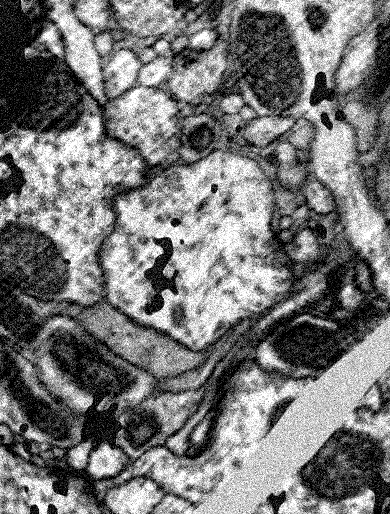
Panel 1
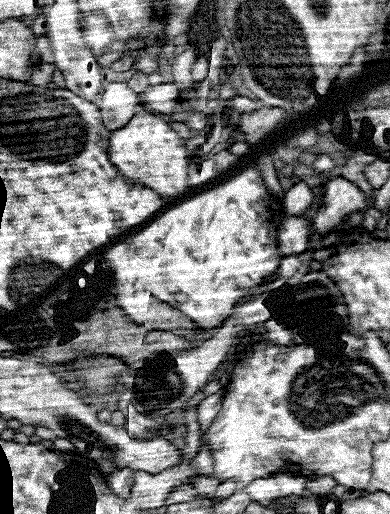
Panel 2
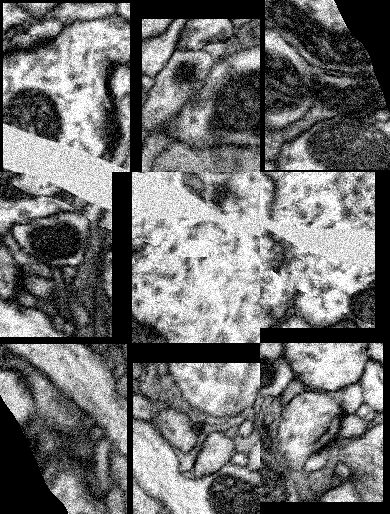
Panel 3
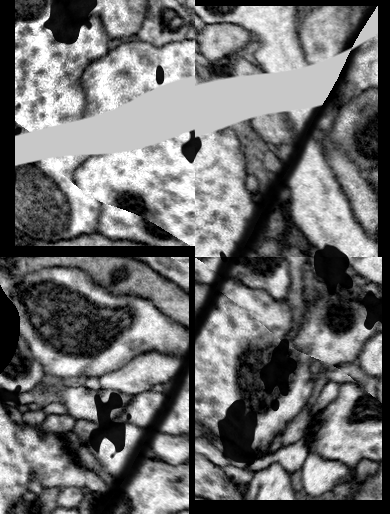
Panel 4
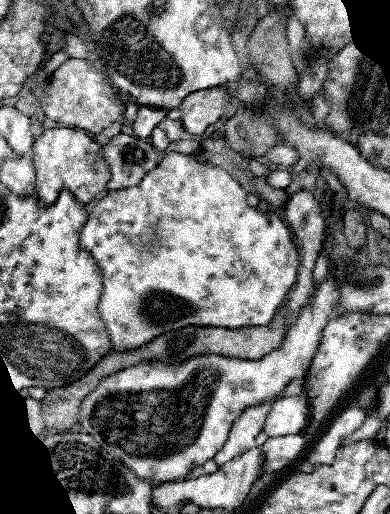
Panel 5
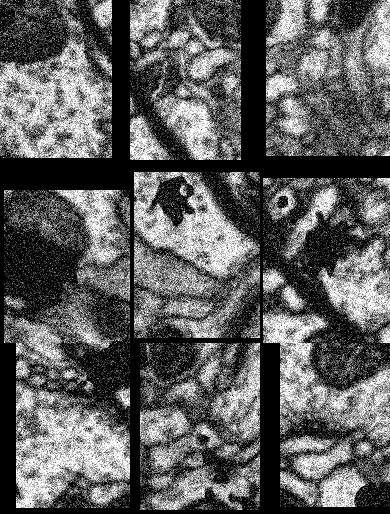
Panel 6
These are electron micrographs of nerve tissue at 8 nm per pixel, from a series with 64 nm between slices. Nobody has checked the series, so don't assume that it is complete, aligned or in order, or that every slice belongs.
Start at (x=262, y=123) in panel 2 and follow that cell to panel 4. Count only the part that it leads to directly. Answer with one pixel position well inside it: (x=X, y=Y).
(x=218, y=40)

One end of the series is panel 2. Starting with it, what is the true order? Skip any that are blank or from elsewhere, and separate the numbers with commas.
2, 6, 1, 3, 4, 5

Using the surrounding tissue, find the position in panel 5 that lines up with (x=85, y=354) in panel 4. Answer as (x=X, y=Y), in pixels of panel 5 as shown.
(x=186, y=443)

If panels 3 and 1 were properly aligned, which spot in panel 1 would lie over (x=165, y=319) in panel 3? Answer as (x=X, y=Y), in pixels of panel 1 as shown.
(x=260, y=244)

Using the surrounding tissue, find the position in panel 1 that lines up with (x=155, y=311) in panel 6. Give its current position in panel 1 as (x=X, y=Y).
(x=137, y=387)

